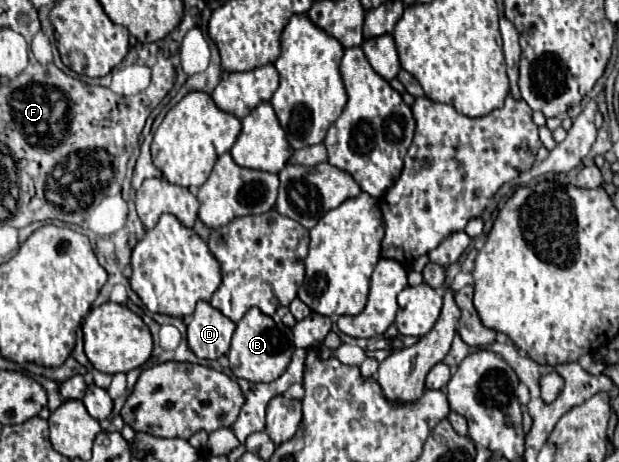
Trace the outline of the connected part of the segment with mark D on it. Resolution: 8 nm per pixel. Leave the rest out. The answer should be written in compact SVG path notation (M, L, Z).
M200 301L188 321L188 345L198 359L218 359L228 353L236 325L210 303Z

